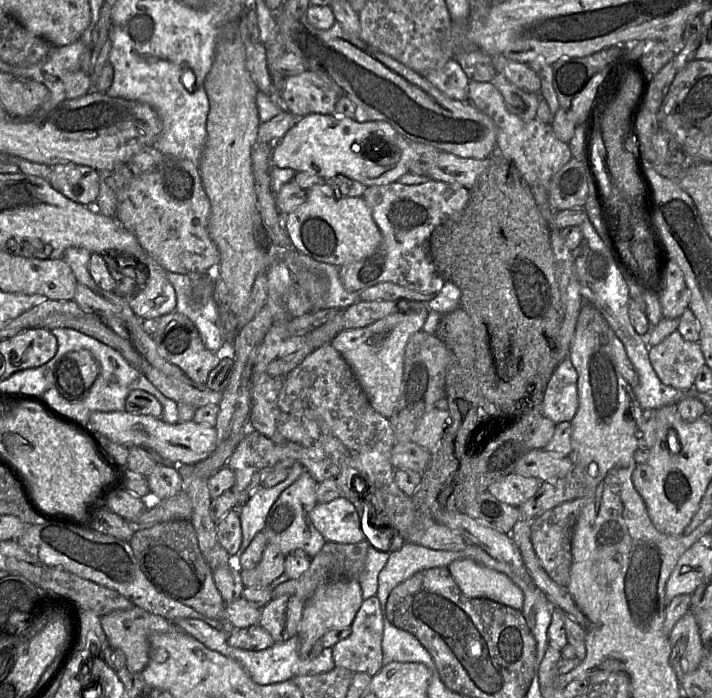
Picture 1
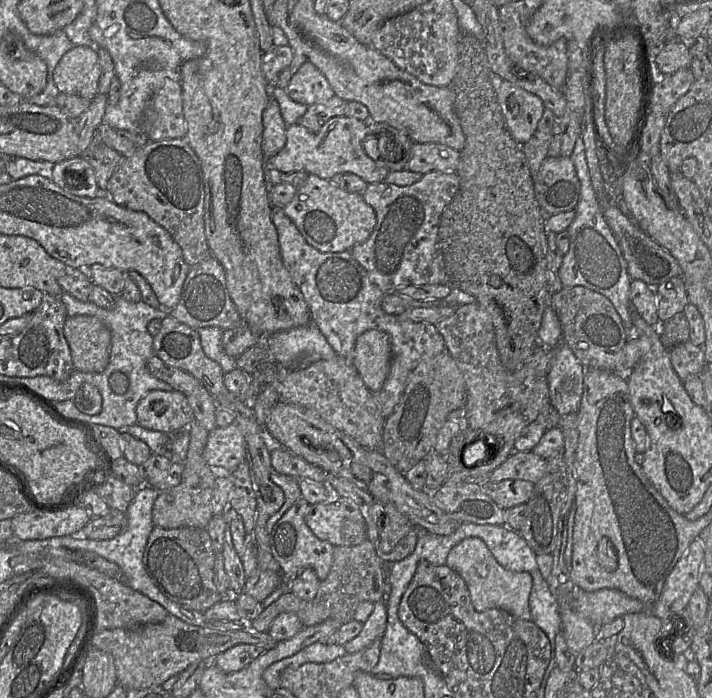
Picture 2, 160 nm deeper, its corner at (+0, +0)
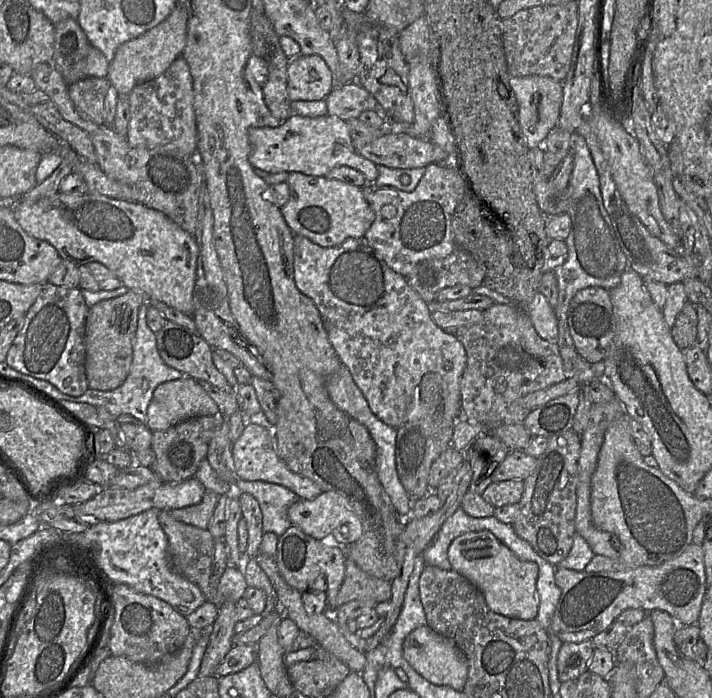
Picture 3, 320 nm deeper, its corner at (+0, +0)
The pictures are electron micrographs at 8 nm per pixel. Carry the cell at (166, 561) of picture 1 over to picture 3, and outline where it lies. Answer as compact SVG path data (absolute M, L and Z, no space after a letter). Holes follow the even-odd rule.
M159 511L158 521L167 537L167 562L170 569L196 584L206 601L212 602L217 589L217 581L213 582L212 576L215 539L208 529L178 521L170 516L169 511Z

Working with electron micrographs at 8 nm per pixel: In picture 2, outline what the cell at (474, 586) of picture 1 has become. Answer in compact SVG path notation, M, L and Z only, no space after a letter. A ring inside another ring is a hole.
M477 537L466 538L454 546L448 554L446 565L465 581L471 602L478 612L492 608L503 609L512 615L531 620L529 597L533 579L528 572L513 572L500 565L485 542Z

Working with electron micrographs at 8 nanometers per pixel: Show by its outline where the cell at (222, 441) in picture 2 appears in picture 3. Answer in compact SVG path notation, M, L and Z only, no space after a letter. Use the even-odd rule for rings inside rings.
M262 418L249 420L241 436L233 442L232 456L236 477L241 480L263 481L284 486L300 499L312 500L323 491L311 479L290 470L278 456L273 438L273 426L264 425Z

